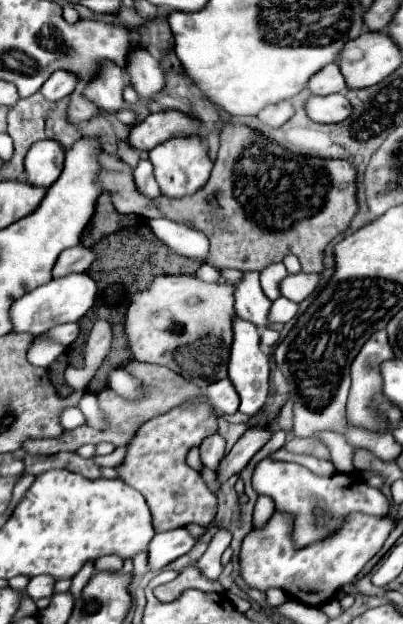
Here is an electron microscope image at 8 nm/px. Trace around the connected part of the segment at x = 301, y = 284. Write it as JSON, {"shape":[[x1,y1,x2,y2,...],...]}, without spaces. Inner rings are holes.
{"shape":[[296,273,296,275,288,275,280,281,280,293,284,297,288,297,294,303,304,301,308,295,314,293,314,289,320,285,320,275,314,273]]}

